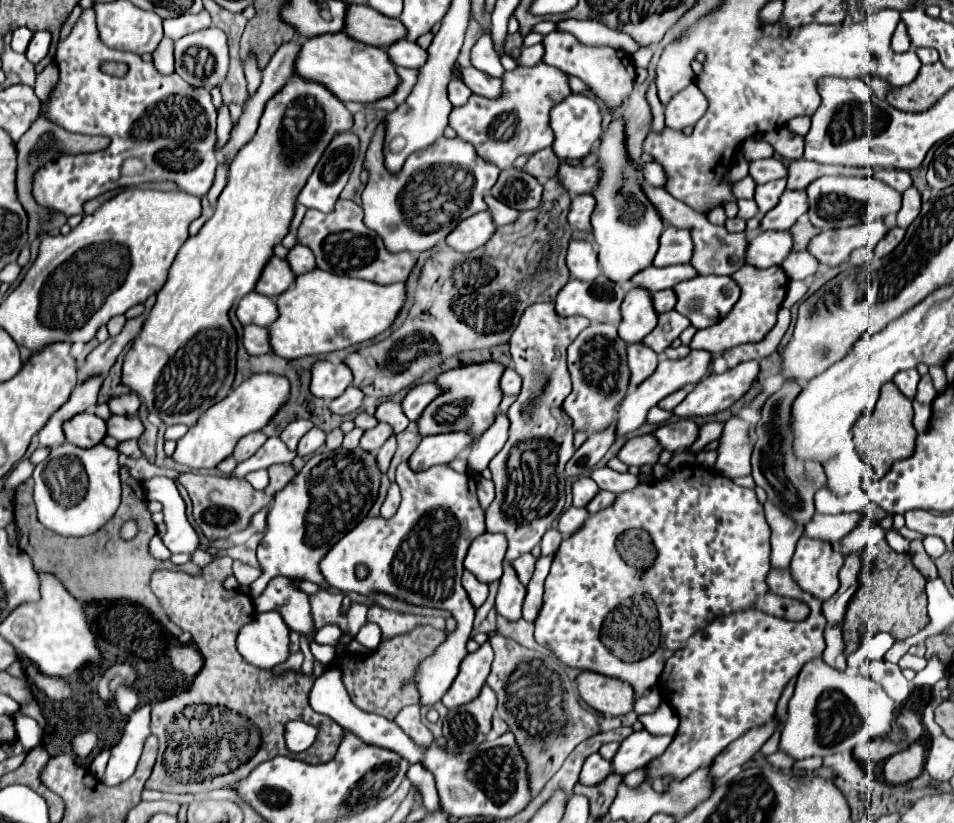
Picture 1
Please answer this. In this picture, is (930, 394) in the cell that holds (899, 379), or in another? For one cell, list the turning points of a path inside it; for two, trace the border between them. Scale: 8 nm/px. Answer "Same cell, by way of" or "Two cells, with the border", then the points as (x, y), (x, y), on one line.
Two cells, with the border (915, 400), (918, 384), (921, 377)

